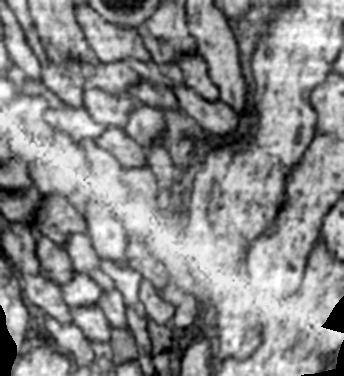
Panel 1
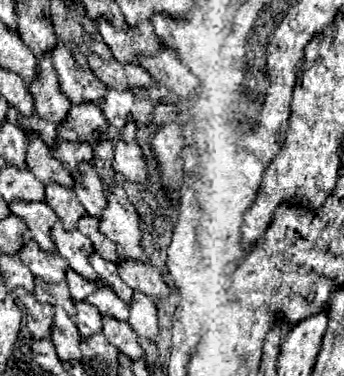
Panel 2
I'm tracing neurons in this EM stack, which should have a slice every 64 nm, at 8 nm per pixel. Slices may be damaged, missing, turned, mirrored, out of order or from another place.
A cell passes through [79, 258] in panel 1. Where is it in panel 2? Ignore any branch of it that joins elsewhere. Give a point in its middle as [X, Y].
[39, 218]

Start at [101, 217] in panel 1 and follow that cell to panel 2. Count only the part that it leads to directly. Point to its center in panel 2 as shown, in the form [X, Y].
[65, 204]

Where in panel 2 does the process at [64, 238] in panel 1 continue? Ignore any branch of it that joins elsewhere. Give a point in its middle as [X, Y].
[15, 185]

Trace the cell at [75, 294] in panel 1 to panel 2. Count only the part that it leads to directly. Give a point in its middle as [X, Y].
[51, 268]

